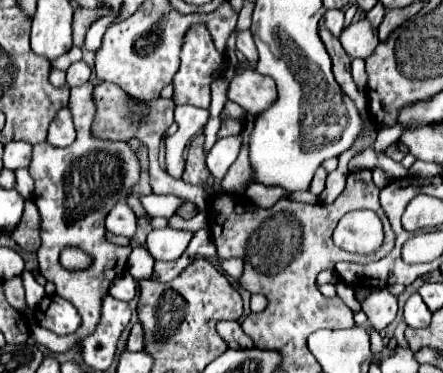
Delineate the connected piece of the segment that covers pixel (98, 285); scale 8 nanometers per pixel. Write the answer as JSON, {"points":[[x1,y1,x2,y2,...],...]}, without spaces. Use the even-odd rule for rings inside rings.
{"points":[[90,82,70,88,68,106,77,133,74,144,70,148,52,148,48,142,36,144,30,162,30,174,36,182,34,202,42,218,42,246,38,250,40,274,54,282,56,294,70,300,82,316,80,328,68,336,58,336,50,330,40,330,38,326,32,328,32,338,36,344,46,346,54,354,68,352,70,348,78,346,80,340,92,334,100,324,102,302,108,294,108,286,120,272,126,270,126,262,132,252,130,246,116,246,106,242,104,218,112,206,128,196,128,190,132,190,140,176,136,152,126,142,104,142,90,138,90,122,94,116],[68,246,86,252,92,258,90,266,84,270,62,268,58,256]]}

